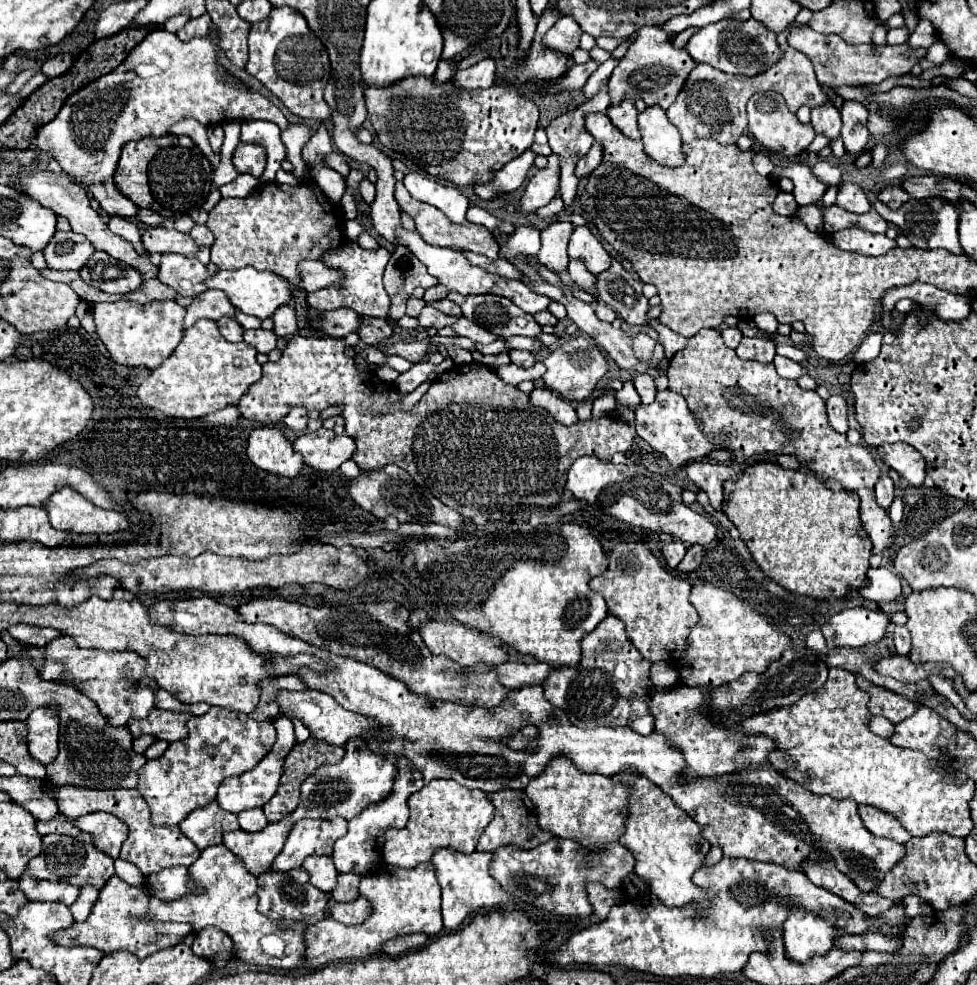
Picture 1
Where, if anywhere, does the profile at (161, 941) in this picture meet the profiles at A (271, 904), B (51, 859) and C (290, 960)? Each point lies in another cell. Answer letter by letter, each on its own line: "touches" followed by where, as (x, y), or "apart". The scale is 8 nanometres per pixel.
A: apart
B: touches (106, 882)
C: touches (165, 921)

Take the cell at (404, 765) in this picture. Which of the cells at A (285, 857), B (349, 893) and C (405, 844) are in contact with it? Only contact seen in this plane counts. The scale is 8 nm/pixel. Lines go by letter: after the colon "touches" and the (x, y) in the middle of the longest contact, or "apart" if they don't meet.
A: touches (339, 838)
B: touches (352, 872)
C: touches (404, 825)

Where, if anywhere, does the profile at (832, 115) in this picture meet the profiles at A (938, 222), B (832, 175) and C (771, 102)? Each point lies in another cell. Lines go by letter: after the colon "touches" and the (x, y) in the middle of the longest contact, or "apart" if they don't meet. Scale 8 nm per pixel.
A: apart
B: apart
C: touches (813, 128)

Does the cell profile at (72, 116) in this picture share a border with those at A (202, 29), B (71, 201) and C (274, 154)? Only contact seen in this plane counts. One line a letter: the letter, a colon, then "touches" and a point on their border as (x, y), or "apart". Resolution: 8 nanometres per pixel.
A: touches (189, 38)
B: touches (74, 180)
C: touches (265, 120)

